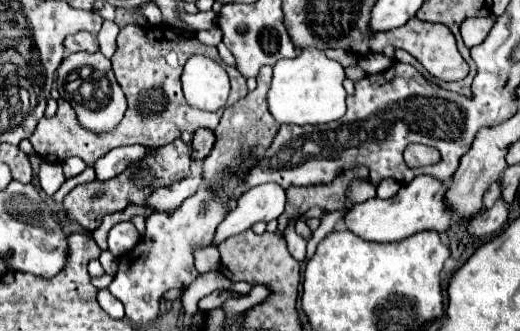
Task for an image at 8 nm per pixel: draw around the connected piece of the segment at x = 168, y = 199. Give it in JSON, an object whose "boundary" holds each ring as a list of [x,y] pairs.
{"boundary":[[[193,160],[191,164],[191,176],[181,180],[181,182],[173,182],[169,186],[161,186],[155,188],[147,198],[145,198],[145,208],[151,208],[153,212],[163,212],[163,214],[171,214],[175,212],[183,200],[187,200],[189,196],[193,196],[197,192],[197,188],[201,186],[201,162]]]}

